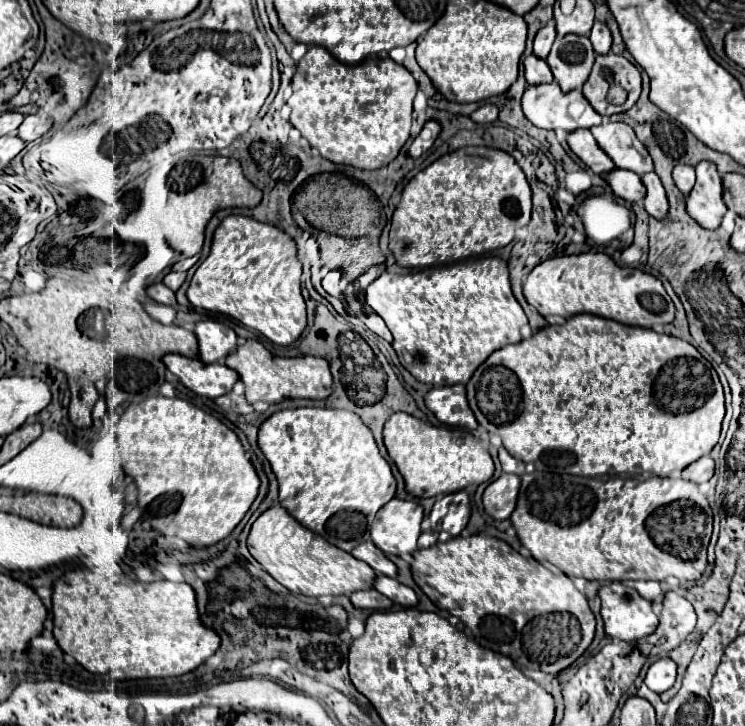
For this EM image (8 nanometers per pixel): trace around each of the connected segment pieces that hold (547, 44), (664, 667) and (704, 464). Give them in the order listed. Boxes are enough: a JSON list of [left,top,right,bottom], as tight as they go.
[[533,22,555,58],[645,658,677,694],[681,456,715,484]]

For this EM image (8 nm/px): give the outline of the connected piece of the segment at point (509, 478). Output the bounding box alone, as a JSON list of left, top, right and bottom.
[483,474,521,520]

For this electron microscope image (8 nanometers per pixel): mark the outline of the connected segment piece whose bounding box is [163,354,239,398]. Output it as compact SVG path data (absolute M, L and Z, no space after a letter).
M165 354L163 362L185 388L207 398L219 398L231 392L233 384L239 380L237 372L225 364L203 364L199 358L185 358L177 354Z

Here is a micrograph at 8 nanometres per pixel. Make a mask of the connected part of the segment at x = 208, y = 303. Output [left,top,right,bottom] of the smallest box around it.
[187,216,307,346]

